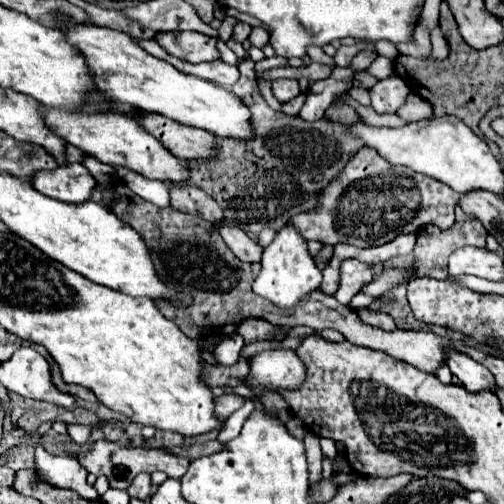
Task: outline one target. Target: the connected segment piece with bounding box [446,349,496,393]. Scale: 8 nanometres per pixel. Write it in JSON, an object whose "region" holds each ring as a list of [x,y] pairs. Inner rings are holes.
{"region":[[[448,349],[448,361],[446,361],[446,365],[450,367],[450,371],[460,379],[460,383],[470,393],[478,393],[482,389],[496,391],[492,373],[484,365],[476,363],[472,357],[468,357],[464,353],[452,353],[452,349]]]}

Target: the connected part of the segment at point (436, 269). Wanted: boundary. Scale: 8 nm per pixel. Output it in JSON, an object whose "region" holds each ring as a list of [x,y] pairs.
{"region":[[[478,219],[454,223],[442,231],[436,225],[424,225],[418,231],[414,247],[414,273],[416,277],[448,279],[448,255],[464,245],[484,247],[486,229]]]}

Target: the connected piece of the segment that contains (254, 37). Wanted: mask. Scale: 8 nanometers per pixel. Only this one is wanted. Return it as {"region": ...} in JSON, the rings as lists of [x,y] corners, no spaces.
{"region":[[[254,27],[248,39],[250,39],[250,43],[252,43],[254,47],[264,49],[264,47],[268,45],[268,31],[266,31],[266,29],[262,29],[262,27]]]}

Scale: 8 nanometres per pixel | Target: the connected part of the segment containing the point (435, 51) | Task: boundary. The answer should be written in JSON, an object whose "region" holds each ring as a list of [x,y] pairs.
{"region":[[[440,29],[432,31],[432,57],[446,57],[448,55],[448,45],[446,39],[442,37]]]}

